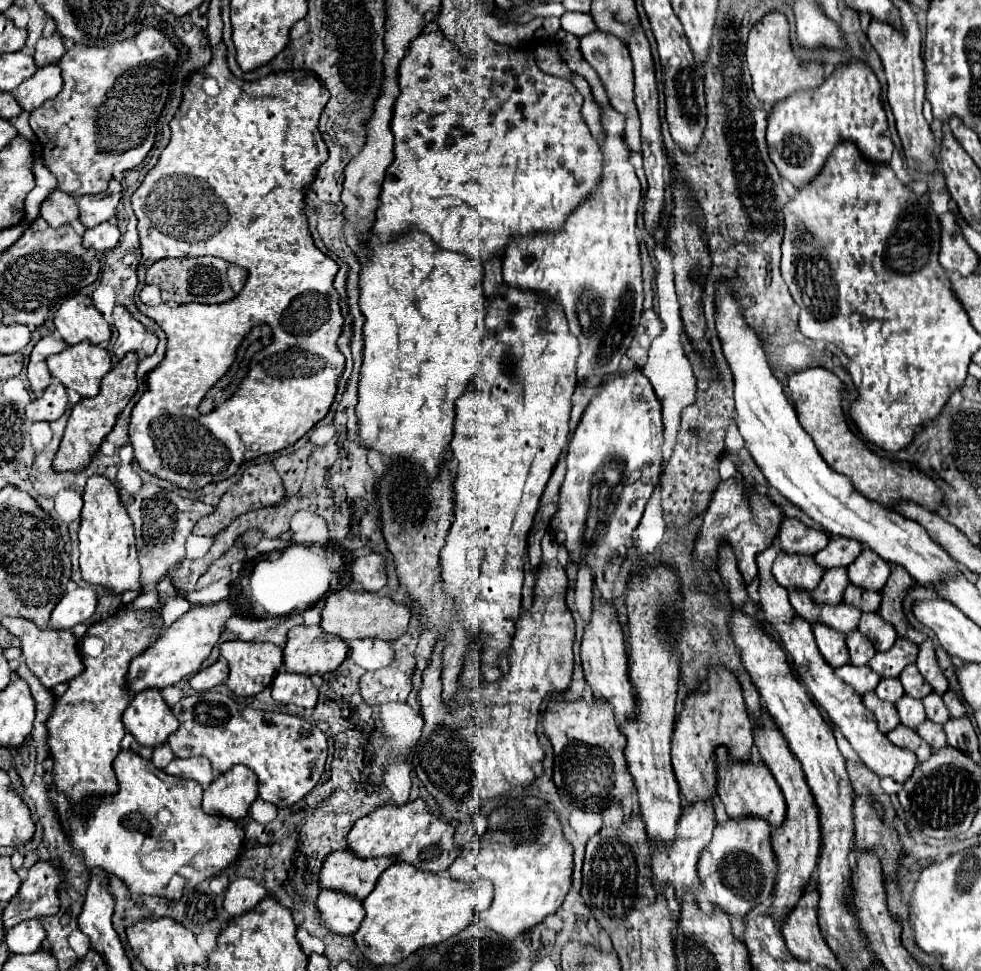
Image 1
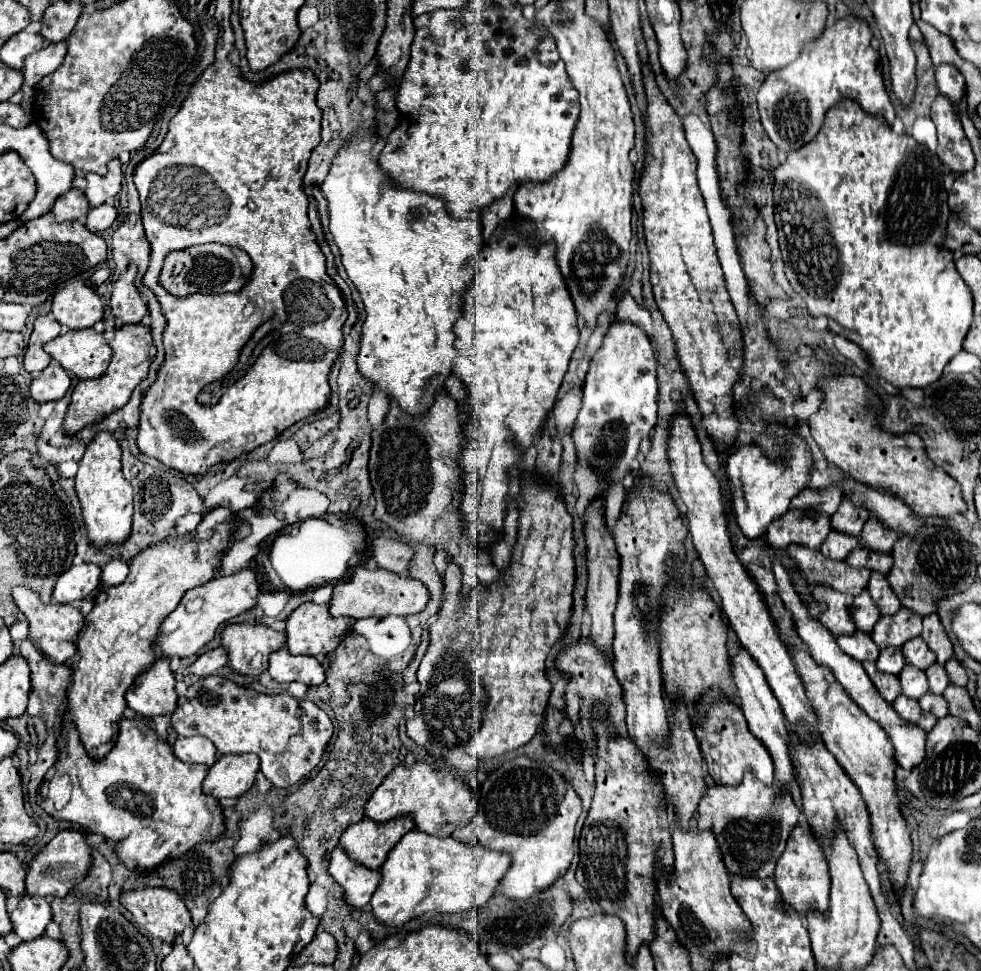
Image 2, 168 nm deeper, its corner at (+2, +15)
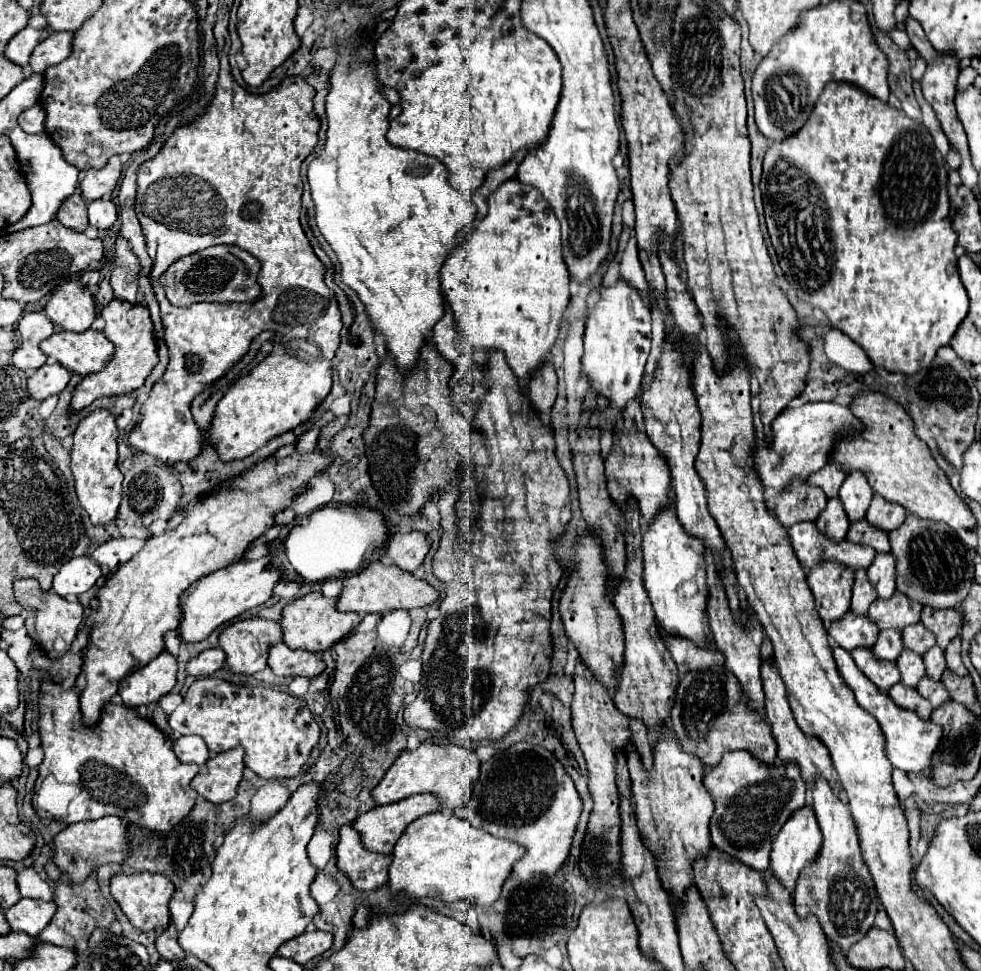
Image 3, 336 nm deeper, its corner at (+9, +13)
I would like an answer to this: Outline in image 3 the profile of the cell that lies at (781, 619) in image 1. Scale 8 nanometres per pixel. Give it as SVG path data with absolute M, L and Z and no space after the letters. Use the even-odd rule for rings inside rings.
M835 648L835 662L837 668L843 676L843 680L847 682L847 686L853 690L857 702L871 714L877 718L879 726L883 728L885 734L885 754L889 758L889 762L893 764L893 768L899 768L903 772L923 772L931 766L931 758L939 746L939 740L943 736L943 728L931 720L921 720L915 712L909 712L901 706L897 706L889 694L881 692L875 684L871 684L871 680L865 674L859 674L859 668L855 666L851 654L843 648Z

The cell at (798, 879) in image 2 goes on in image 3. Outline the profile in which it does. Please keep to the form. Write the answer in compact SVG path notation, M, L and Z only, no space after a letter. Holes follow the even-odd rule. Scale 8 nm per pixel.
M803 806L799 810L793 810L793 814L781 826L779 834L773 838L773 850L771 850L771 870L773 870L773 874L781 880L781 884L785 888L789 888L793 892L795 882L799 878L799 872L803 870L803 866L807 866L811 860L815 860L819 848L821 848L821 830L819 830L813 808Z

